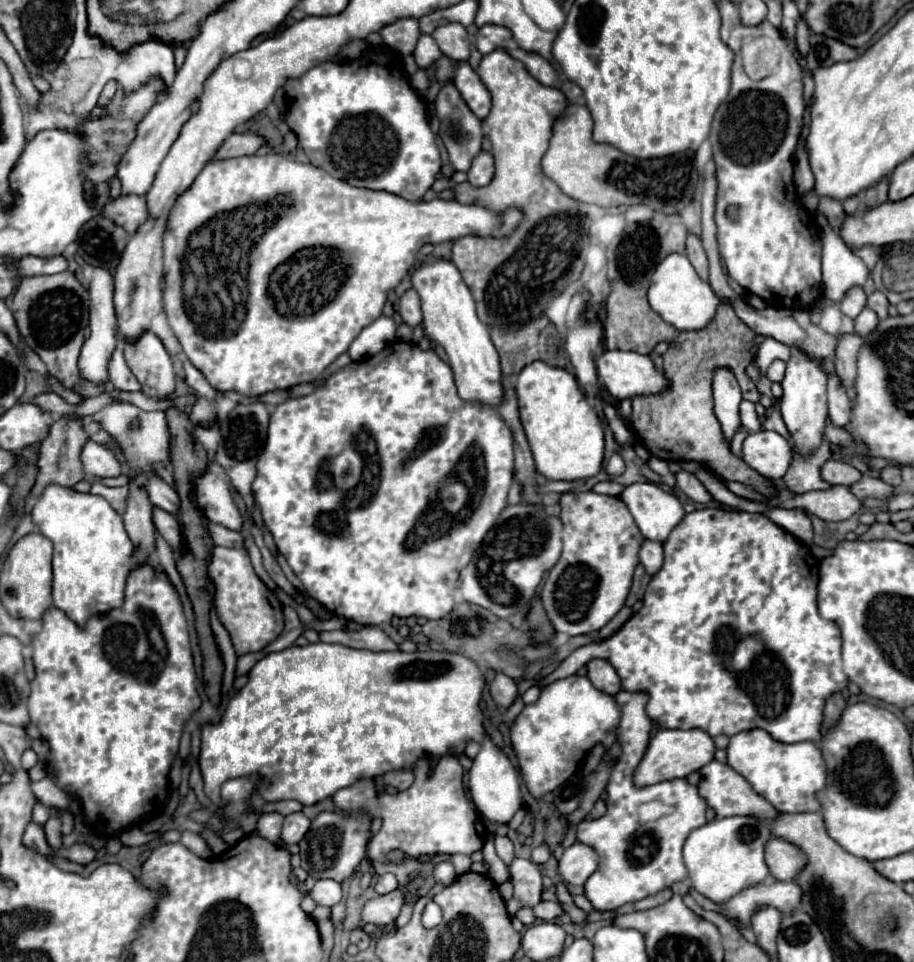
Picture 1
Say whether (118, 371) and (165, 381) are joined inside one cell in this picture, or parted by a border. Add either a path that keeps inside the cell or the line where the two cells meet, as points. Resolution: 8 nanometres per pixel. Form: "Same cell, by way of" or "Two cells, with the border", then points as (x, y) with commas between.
Two cells, with the border (121, 344), (127, 365), (141, 384), (141, 391)

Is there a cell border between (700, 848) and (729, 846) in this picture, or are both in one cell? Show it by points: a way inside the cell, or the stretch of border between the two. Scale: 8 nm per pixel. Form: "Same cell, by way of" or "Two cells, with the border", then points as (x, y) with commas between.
Same cell, by way of (706, 856)

